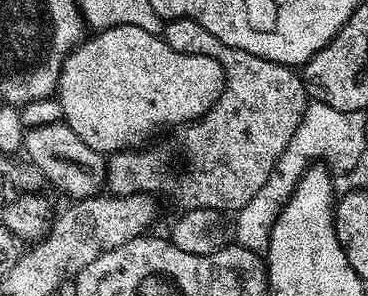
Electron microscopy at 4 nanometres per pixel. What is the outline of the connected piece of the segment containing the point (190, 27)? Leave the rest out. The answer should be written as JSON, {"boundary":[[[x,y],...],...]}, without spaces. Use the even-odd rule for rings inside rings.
{"boundary":[[[176,17],[168,20],[163,26],[164,41],[174,42],[175,33],[179,33],[177,47],[182,53],[200,53],[206,57],[217,59],[223,68],[223,93],[217,103],[204,117],[178,126],[168,141],[152,140],[142,147],[124,149],[112,154],[107,162],[106,186],[108,192],[117,197],[134,193],[164,193],[180,210],[188,209],[222,209],[224,211],[241,210],[249,199],[257,195],[262,184],[269,179],[278,157],[285,151],[287,141],[297,131],[306,111],[309,98],[307,88],[303,85],[302,76],[292,66],[273,63],[269,59],[261,59],[257,55],[249,55],[237,47],[229,47],[217,39],[217,35],[209,35],[201,23],[188,17]]]}

